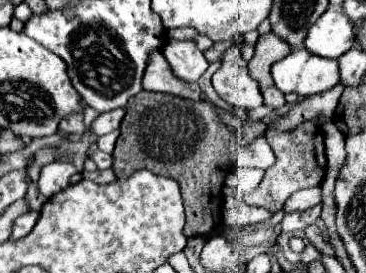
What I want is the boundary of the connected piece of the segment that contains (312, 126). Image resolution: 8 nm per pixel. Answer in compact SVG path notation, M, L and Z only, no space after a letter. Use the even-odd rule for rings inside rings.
M308 121L308 123L300 123L298 127L294 127L292 131L280 131L280 129L266 129L264 133L268 145L272 147L274 155L276 155L276 163L264 171L264 177L260 181L260 185L244 195L244 203L248 205L256 205L256 207L264 207L272 213L280 211L286 203L286 199L300 189L308 189L308 187L318 187L324 179L326 173L326 153L324 153L324 137L322 131L318 129L316 123ZM278 197L278 209L274 207L274 199Z

